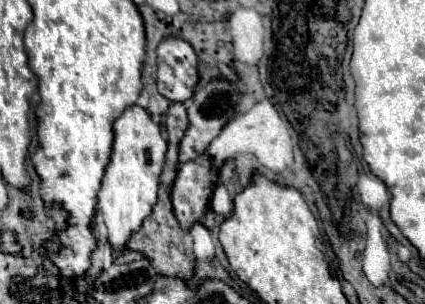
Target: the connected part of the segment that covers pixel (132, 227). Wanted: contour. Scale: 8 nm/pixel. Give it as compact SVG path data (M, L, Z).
M140 105L126 107L122 115L114 121L112 155L106 165L102 187L96 197L98 207L104 215L104 223L108 227L108 243L114 247L114 251L122 251L128 237L136 233L142 221L150 215L156 201L158 177L162 173L164 157L166 139L162 137L160 123L156 123L152 115Z

